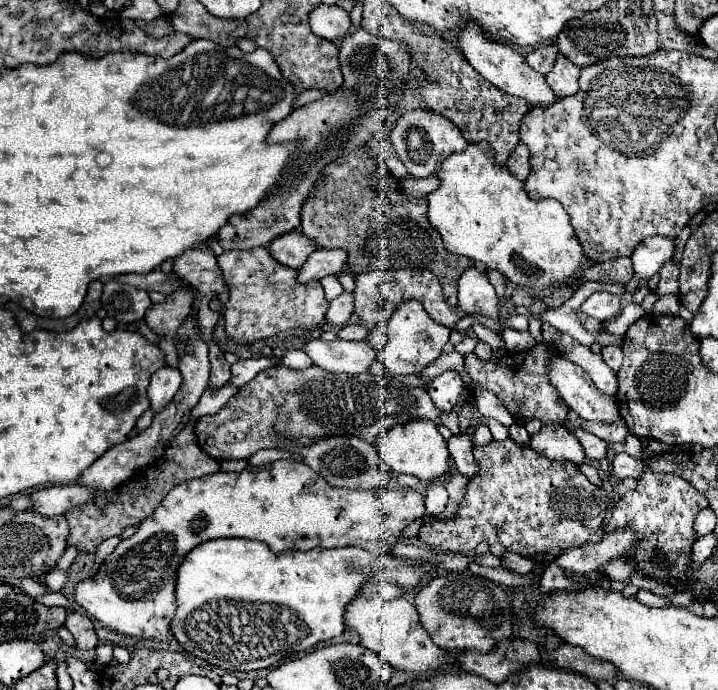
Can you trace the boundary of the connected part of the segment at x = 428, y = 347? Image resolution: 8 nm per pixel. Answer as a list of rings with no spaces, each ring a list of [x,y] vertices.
[[[405,301],[395,309],[393,317],[387,321],[389,343],[379,353],[379,363],[391,375],[421,373],[427,365],[431,365],[441,355],[443,345],[449,341],[449,331],[451,329],[435,323],[419,301]]]

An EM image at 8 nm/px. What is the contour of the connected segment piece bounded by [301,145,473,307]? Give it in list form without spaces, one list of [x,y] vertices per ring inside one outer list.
[[[365,145],[347,151],[341,159],[325,167],[327,181],[321,189],[315,189],[315,195],[305,201],[303,211],[301,211],[301,233],[315,241],[317,249],[345,249],[349,259],[347,259],[347,271],[353,275],[361,275],[367,271],[375,269],[401,269],[401,267],[411,267],[411,269],[429,269],[433,271],[443,287],[443,295],[451,307],[457,307],[457,279],[465,269],[473,265],[471,259],[449,253],[443,245],[441,235],[433,229],[427,217],[427,197],[415,199],[405,195],[399,189],[397,179],[385,169],[381,161],[377,161],[377,149]]]

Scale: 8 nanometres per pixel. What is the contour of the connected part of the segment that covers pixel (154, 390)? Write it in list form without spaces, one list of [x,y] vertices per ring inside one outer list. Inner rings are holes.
[[[169,365],[155,371],[151,377],[151,385],[147,387],[147,397],[149,397],[149,405],[151,405],[149,409],[155,413],[163,411],[171,403],[175,393],[179,391],[181,381],[183,381],[181,373]]]

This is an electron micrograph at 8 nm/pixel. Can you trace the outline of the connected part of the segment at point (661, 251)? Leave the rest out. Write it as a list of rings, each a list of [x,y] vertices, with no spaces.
[[[645,237],[635,247],[635,251],[631,253],[635,275],[641,281],[651,279],[653,275],[659,273],[661,265],[673,257],[673,253],[675,253],[673,239],[667,239],[667,237]]]

